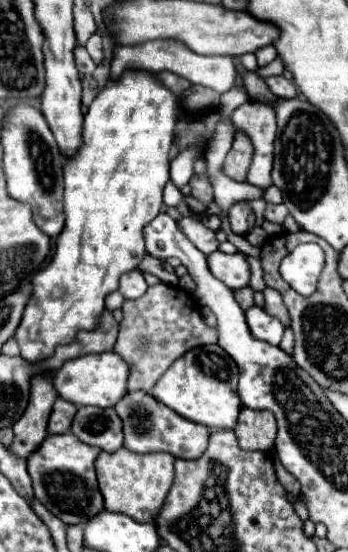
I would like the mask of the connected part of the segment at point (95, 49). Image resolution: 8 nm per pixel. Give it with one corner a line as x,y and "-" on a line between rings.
98,33
89,38
86,49
95,64
99,64
104,59
102,37

